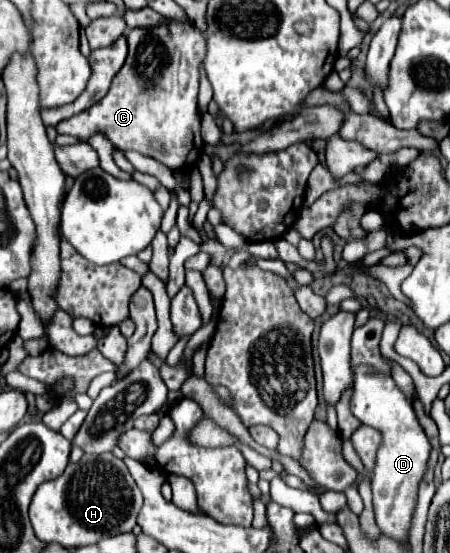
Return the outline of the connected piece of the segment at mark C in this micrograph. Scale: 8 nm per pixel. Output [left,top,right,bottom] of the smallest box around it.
[56,19,204,171]

